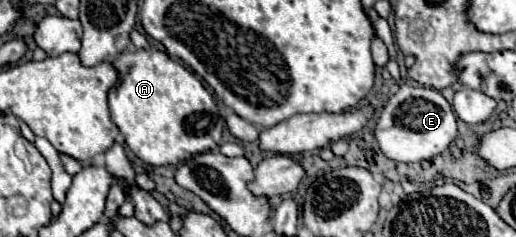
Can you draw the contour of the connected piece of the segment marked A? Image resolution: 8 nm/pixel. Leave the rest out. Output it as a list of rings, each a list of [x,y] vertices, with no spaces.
[[[153,48],[123,52],[113,64],[119,70],[119,82],[109,90],[111,118],[127,146],[143,162],[151,166],[181,164],[195,154],[219,150],[225,120],[213,96],[193,72],[171,60],[165,52]]]

